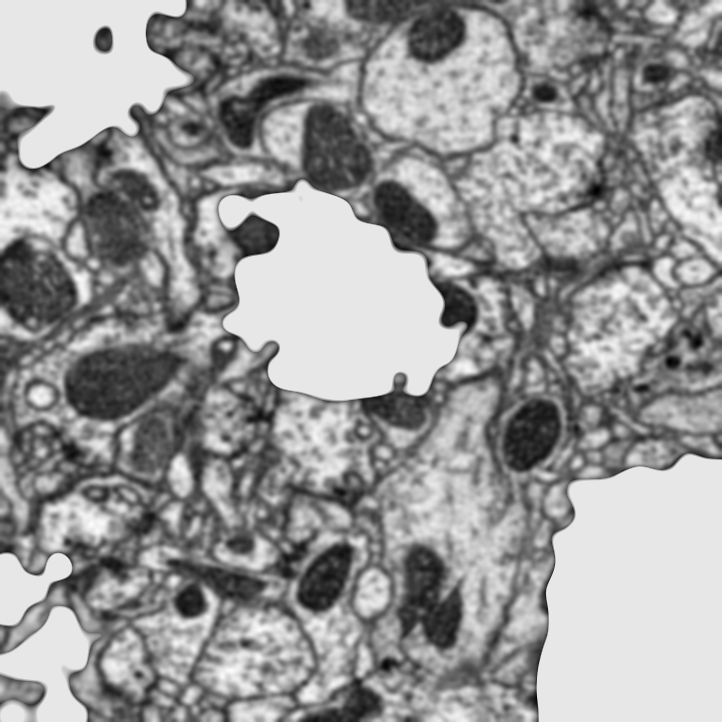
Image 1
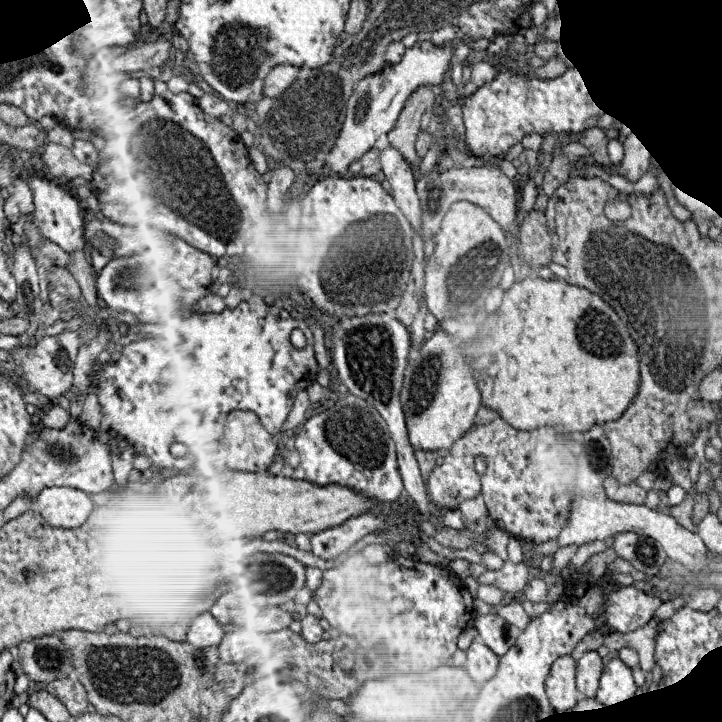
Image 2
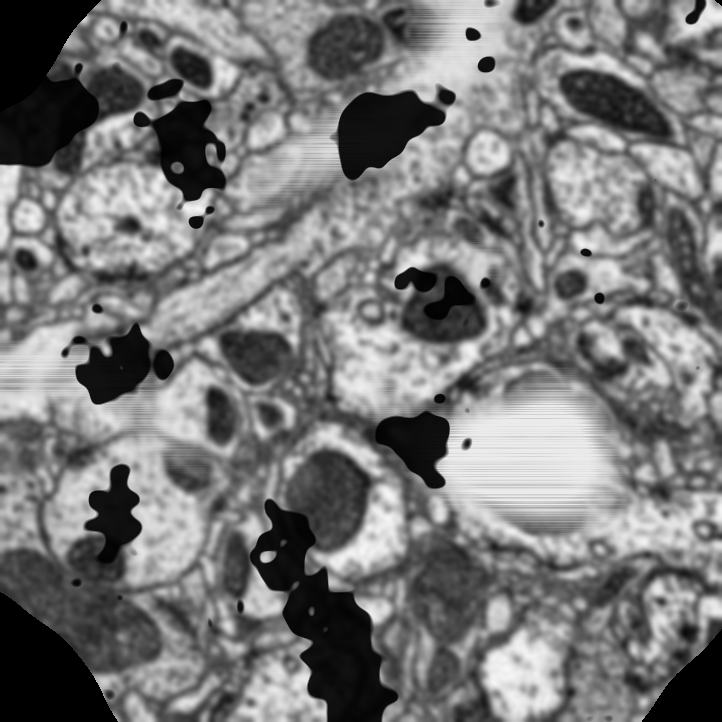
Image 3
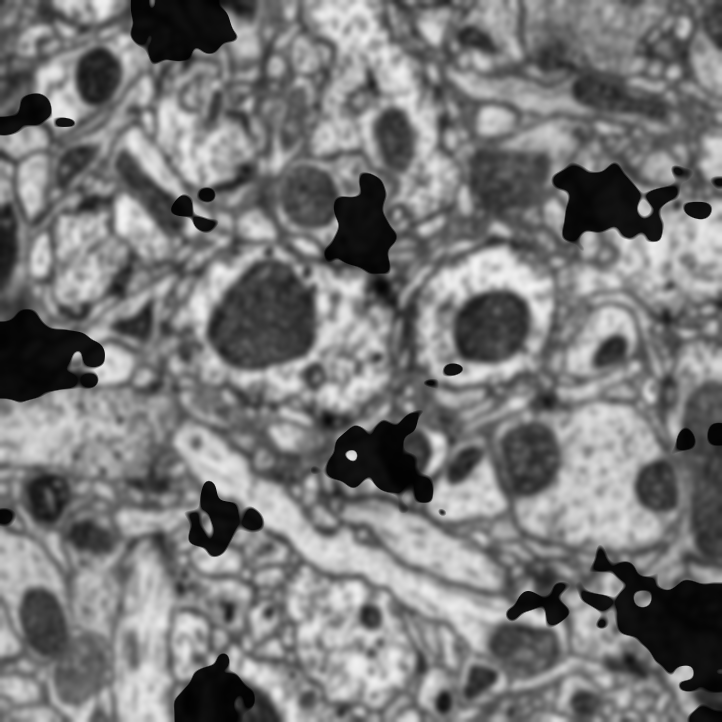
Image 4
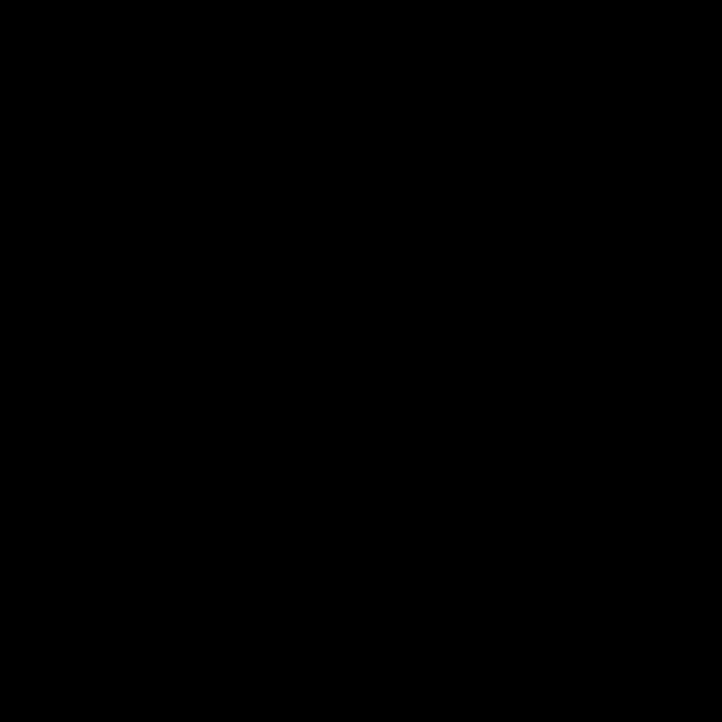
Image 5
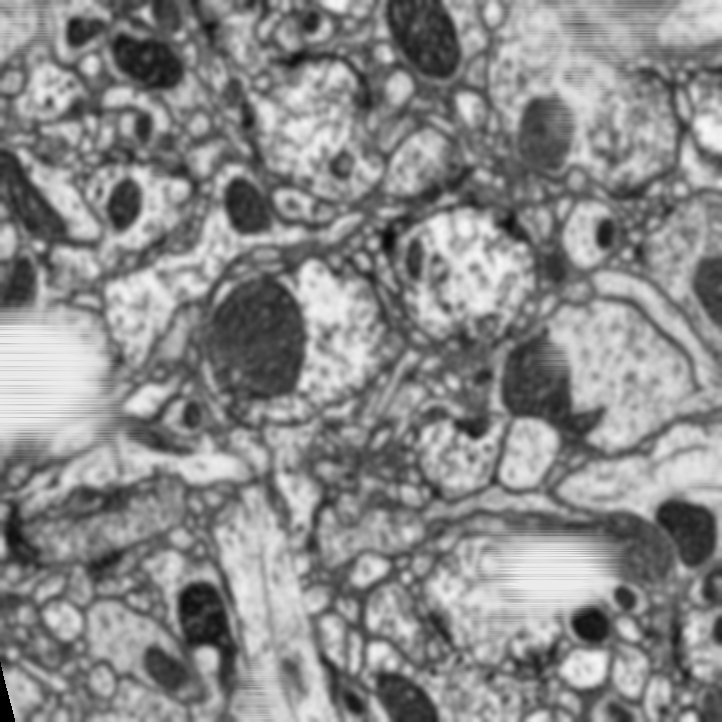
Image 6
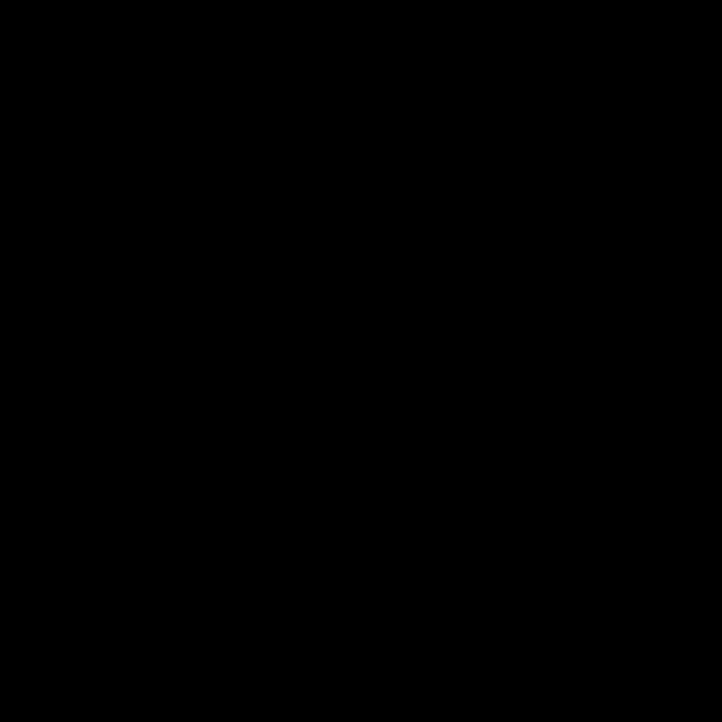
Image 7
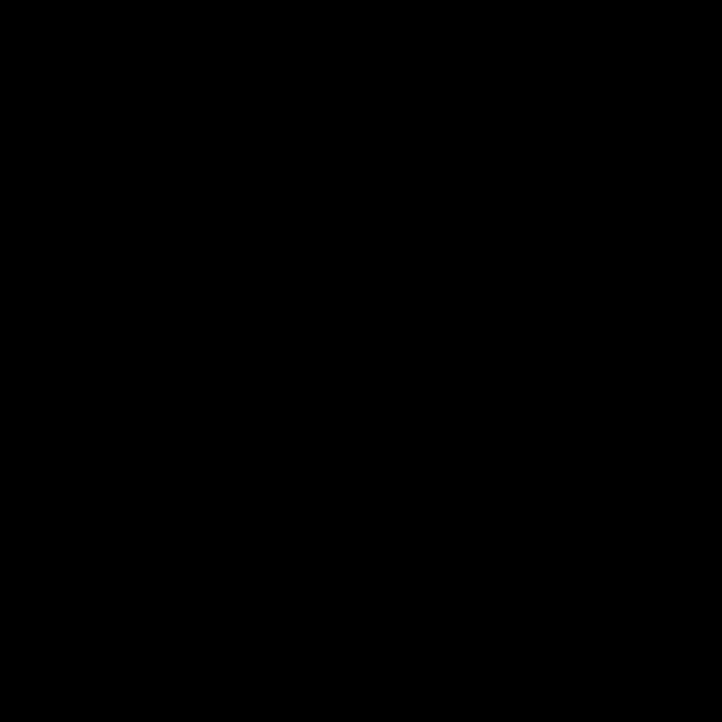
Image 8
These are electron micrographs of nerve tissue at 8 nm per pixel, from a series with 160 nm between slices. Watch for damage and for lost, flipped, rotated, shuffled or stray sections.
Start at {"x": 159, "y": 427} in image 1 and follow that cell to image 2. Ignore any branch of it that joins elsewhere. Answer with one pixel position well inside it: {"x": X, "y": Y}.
{"x": 105, "y": 241}

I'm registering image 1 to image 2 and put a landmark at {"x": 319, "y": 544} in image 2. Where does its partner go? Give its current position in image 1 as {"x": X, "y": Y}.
{"x": 526, "y": 382}

